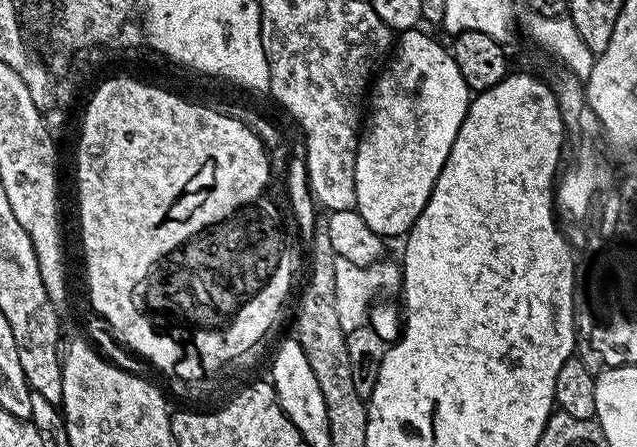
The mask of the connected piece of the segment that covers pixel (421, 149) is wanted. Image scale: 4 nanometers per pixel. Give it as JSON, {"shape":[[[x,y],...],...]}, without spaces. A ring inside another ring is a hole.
{"shape":[[[408,29],[395,38],[394,48],[371,86],[370,104],[356,147],[355,210],[366,219],[370,231],[385,239],[403,238],[426,207],[434,183],[450,155],[450,147],[454,147],[458,127],[462,127],[462,119],[466,119],[470,100],[468,84],[462,79],[462,71],[458,71],[451,52],[421,29]]]}

